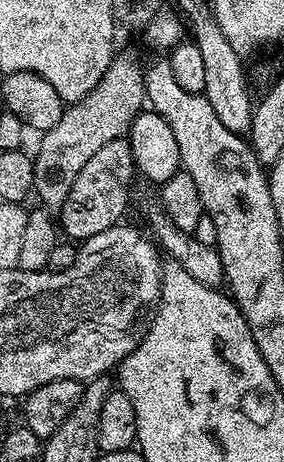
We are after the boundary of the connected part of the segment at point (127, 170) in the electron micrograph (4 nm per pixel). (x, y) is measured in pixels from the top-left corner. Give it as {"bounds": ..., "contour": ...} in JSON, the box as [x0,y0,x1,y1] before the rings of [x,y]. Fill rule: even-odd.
{"bounds":[57,138,136,241],"contour":[[[126,138],[111,140],[103,145],[77,174],[63,207],[57,212],[57,223],[62,234],[64,231],[68,240],[82,241],[116,226],[122,220],[119,218],[131,195],[131,178],[136,178],[136,175],[131,144]]]}

